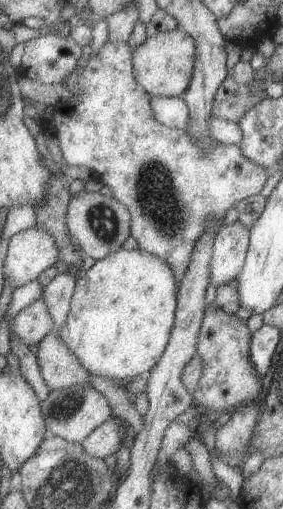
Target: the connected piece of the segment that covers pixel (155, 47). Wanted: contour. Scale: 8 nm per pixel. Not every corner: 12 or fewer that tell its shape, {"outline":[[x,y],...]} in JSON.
{"outline":[[177,27],[132,52],[133,78],[153,97],[189,85],[194,42]]}

